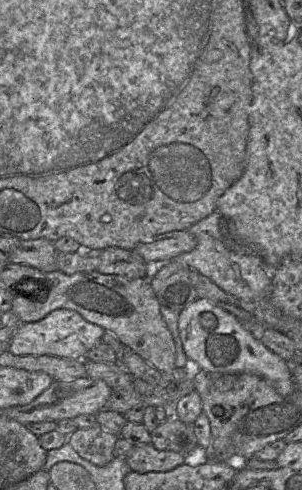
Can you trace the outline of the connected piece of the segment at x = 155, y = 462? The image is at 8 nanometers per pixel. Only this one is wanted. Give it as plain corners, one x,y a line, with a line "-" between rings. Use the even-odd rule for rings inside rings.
140,444
125,456
131,471
137,473
167,472
186,464
185,456
173,452
158,450
151,444

